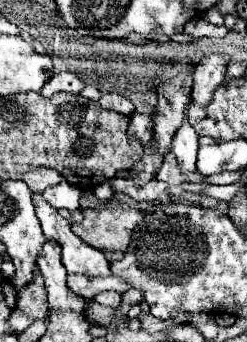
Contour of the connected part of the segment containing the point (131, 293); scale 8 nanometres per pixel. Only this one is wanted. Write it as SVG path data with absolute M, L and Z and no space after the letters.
M131 288L126 293L124 293L124 295L122 295L120 312L127 313L127 312L123 312L123 305L124 304L128 304L129 306L133 306L134 304L139 303L143 300L144 300L143 293L137 289Z

